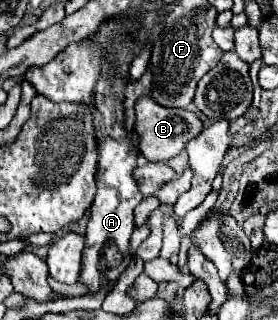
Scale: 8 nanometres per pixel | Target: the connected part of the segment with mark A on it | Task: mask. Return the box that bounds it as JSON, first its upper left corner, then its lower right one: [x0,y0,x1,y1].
[24,40,142,294]

